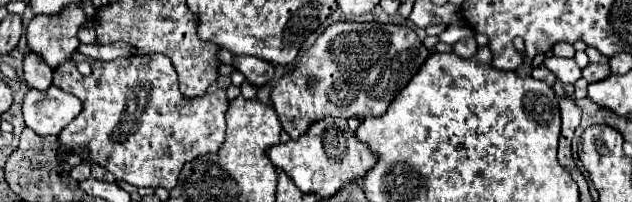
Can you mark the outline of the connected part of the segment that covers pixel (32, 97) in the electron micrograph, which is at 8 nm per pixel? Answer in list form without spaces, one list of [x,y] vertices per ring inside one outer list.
[[[49,87],[49,91],[29,89],[23,103],[23,117],[27,127],[37,135],[59,135],[71,119],[81,111],[81,101],[75,95]]]

